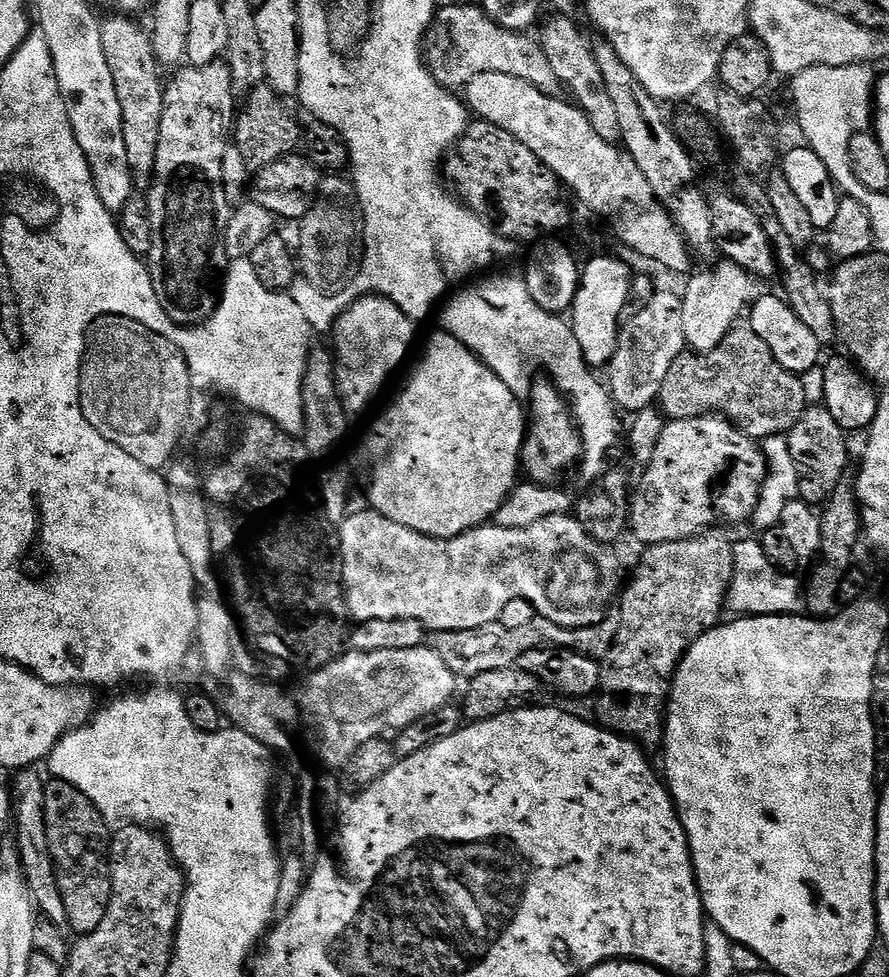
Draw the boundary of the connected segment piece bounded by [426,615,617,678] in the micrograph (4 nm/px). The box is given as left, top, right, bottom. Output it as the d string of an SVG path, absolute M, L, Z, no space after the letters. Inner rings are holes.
M535 616L529 623L509 630L499 622L478 626L474 630L446 630L434 632L427 637L427 647L433 648L450 666L450 670L458 678L471 678L478 674L486 674L486 670L502 670L516 665L518 658L526 654L526 650L538 650L539 648L565 648L571 652L582 654L591 660L603 661L604 656L614 646L617 621L605 618L599 624L589 628L567 628L560 626L558 622L550 622L550 618Z

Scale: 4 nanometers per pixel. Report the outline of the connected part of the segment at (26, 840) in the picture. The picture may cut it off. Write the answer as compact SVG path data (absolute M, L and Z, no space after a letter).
M35 767L21 768L15 773L10 789L14 801L14 846L20 855L20 867L24 869L24 880L28 883L28 891L39 915L46 920L52 920L54 926L68 928L66 906L62 906L62 894L58 890L56 881L56 864L50 854L50 842L46 838L46 818L50 814L49 805L46 803L46 784L36 773Z

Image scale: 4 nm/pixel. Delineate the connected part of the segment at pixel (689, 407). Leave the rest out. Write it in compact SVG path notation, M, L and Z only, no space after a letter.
M737 326L709 352L685 350L678 358L674 358L674 362L670 362L666 382L662 382L658 407L668 420L719 414L732 421L753 440L762 442L767 436L783 436L791 432L792 427L810 407L808 392L800 380L803 379L797 373L786 370L786 366L782 366L782 362L774 358L770 346L766 346L766 342L762 342L762 338L758 338L758 334L752 331L751 327Z

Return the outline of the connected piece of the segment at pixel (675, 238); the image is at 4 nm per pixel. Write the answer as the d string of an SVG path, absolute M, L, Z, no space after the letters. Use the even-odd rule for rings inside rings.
M478 74L473 80L468 81L462 96L469 109L479 119L488 120L494 126L502 126L502 130L510 130L510 134L514 134L518 142L526 142L526 146L530 146L530 150L534 150L534 154L542 158L544 165L558 177L561 184L567 186L571 193L573 190L576 194L575 199L604 217L615 239L617 236L626 247L633 248L636 256L646 255L648 258L654 258L668 269L675 270L677 274L688 274L693 271L694 256L690 251L690 245L681 234L680 227L672 220L672 214L656 200L646 174L638 168L635 160L621 151L613 141L604 140L598 135L594 126L575 103L567 99L560 100L561 98L556 96L547 96L530 82L514 78L514 74Z

